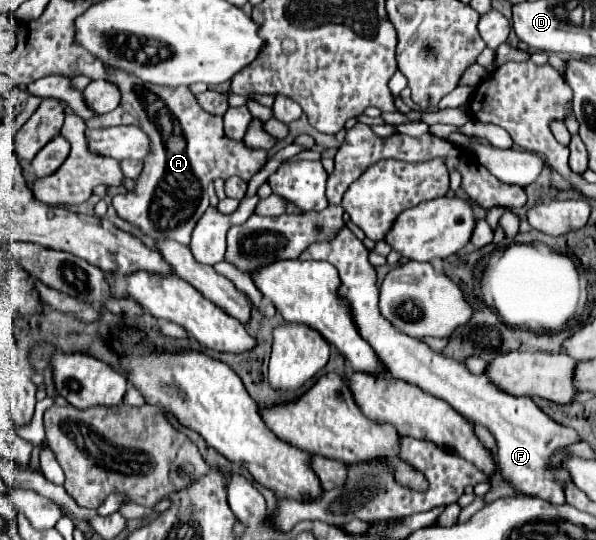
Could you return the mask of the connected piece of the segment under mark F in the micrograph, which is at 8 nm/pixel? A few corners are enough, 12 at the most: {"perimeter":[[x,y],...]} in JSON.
{"perimeter":[[344,225],[299,258],[331,262],[385,372],[485,426],[515,492],[565,504],[549,456],[579,436],[529,396],[397,332],[369,250]]}

